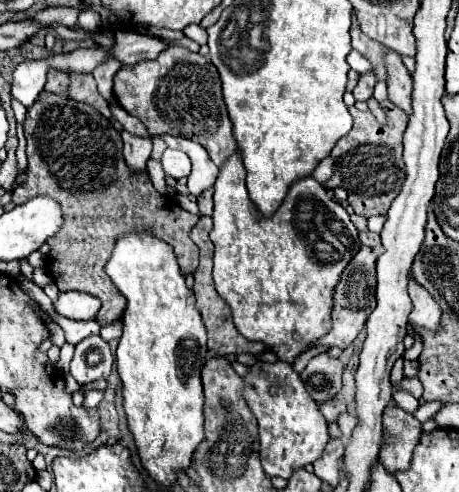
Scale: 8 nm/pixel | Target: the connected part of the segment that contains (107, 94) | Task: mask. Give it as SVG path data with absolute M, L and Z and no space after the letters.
M109 59L109 61L105 61L103 65L99 65L99 67L93 71L97 89L99 89L99 93L101 93L105 99L111 99L111 97L113 97L113 77L115 77L115 73L119 71L119 67L121 67L119 61Z

